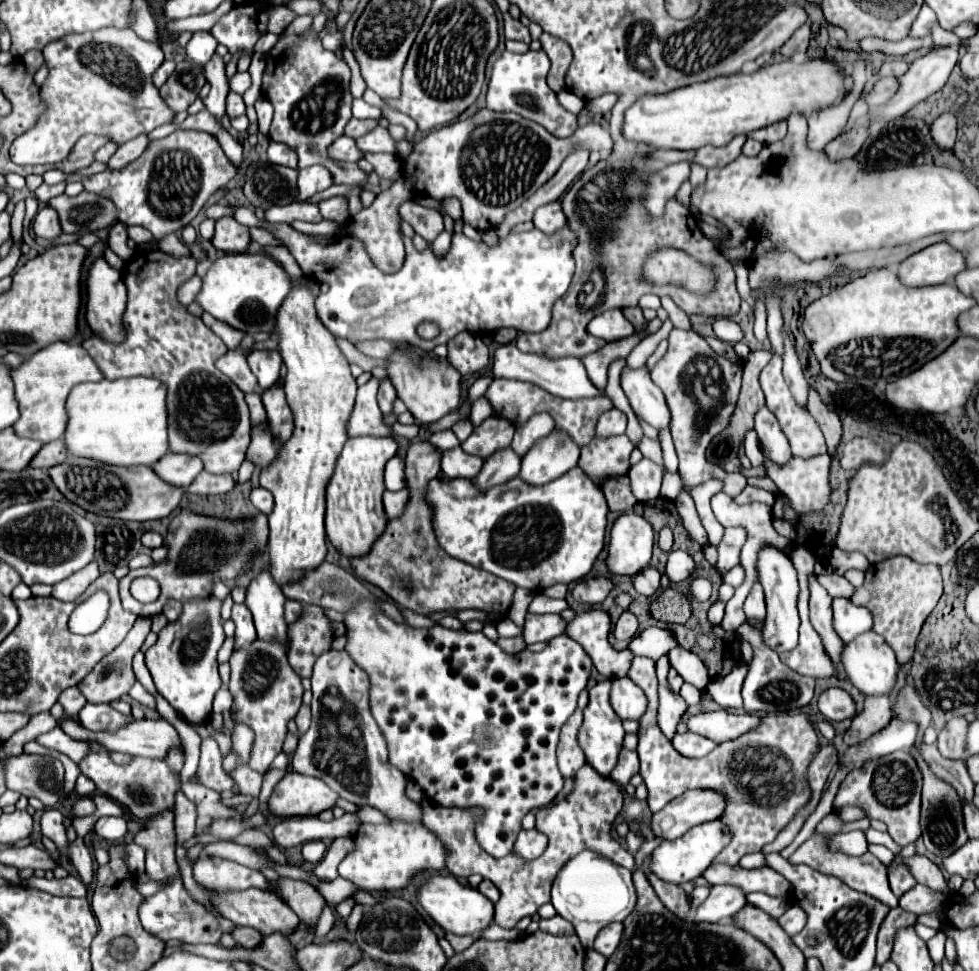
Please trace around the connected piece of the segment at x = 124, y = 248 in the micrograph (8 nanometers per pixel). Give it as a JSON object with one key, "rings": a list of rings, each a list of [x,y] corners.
{"rings":[[[116,223],[116,225],[110,227],[110,231],[108,231],[108,247],[118,257],[122,257],[124,261],[130,261],[134,251],[126,245],[126,239],[128,239],[128,235],[126,235],[126,225],[124,223]]]}

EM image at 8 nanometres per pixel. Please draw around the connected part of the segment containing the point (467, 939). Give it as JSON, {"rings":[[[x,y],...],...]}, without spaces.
{"rings":[[[446,933],[446,939],[450,941],[450,945],[454,947],[454,951],[464,951],[474,943],[472,935],[454,935],[454,933]]]}

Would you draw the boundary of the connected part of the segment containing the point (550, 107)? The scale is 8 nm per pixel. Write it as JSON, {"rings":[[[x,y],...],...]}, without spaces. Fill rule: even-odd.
{"rings":[[[542,49],[540,51],[528,51],[522,55],[504,51],[492,67],[492,77],[490,77],[488,95],[486,95],[486,107],[492,111],[518,113],[530,121],[540,123],[546,131],[550,131],[556,137],[570,137],[578,127],[576,115],[568,113],[558,103],[556,93],[546,85],[548,71],[550,71],[550,59]]]}

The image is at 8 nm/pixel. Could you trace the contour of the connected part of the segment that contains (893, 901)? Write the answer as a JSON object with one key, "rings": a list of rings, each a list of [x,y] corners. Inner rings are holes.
{"rings":[[[812,835],[804,845],[800,845],[790,855],[790,861],[792,863],[808,863],[812,869],[816,869],[820,873],[826,873],[826,875],[836,875],[838,879],[848,883],[854,891],[870,895],[870,897],[878,899],[880,903],[888,905],[890,909],[898,907],[898,897],[888,887],[886,867],[872,853],[866,853],[864,857],[844,857],[842,853],[828,853],[828,849],[824,849],[824,835]]]}

